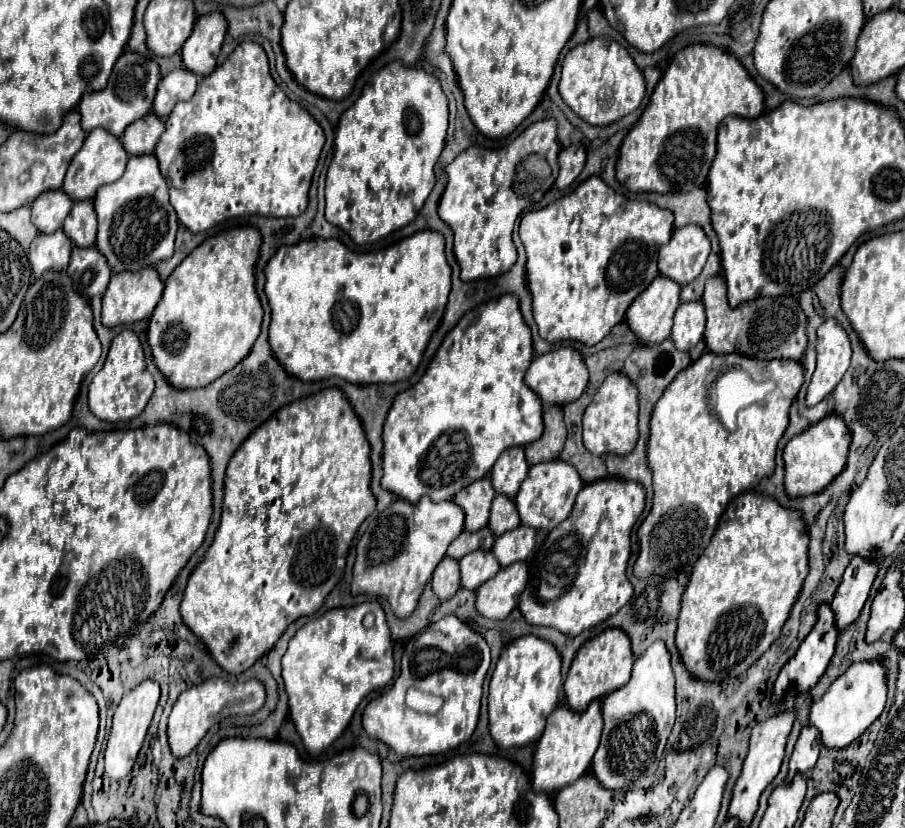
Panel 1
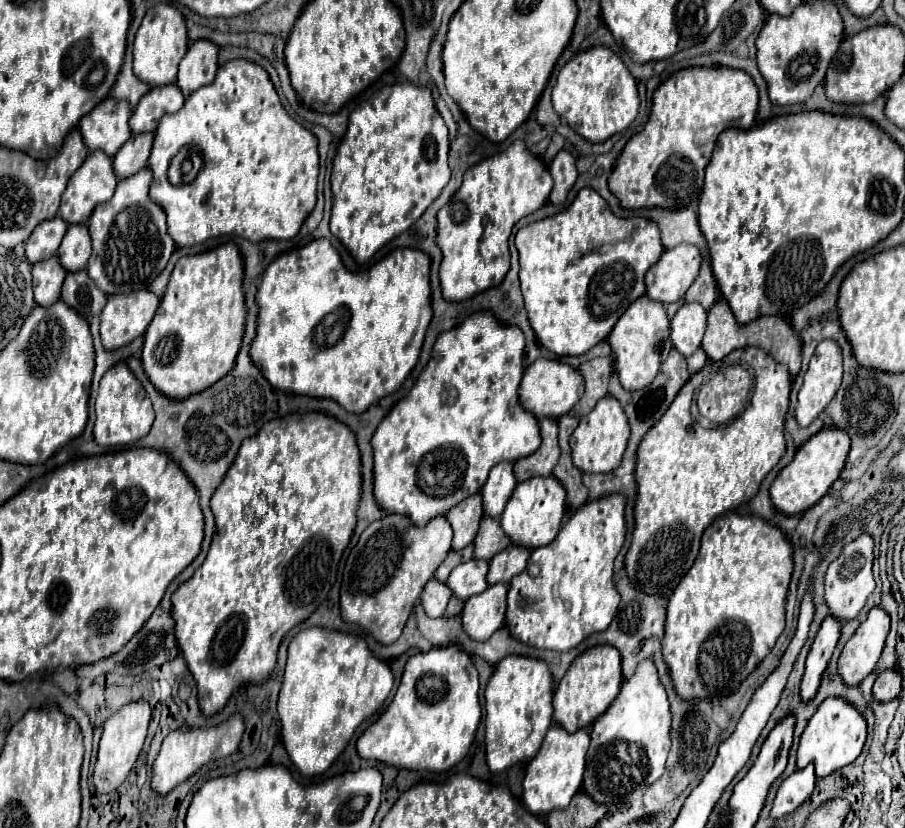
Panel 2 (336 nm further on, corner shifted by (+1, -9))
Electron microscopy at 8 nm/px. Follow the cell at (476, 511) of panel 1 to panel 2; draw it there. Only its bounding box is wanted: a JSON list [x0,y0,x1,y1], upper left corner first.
[446,493,482,549]

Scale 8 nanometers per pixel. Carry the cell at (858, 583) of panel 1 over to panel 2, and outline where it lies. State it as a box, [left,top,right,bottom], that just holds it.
[800,615,842,703]

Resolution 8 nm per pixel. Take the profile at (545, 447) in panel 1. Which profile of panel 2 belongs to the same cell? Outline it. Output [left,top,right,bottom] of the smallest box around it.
[514,419,560,481]

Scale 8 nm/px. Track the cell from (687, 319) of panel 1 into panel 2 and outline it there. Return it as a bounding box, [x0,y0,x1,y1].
[670,303,706,357]

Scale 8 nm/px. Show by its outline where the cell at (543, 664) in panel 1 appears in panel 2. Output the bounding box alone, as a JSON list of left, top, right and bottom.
[484,655,554,773]

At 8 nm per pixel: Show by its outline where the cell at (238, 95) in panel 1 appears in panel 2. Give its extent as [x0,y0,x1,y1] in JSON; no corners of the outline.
[148,59,316,247]

